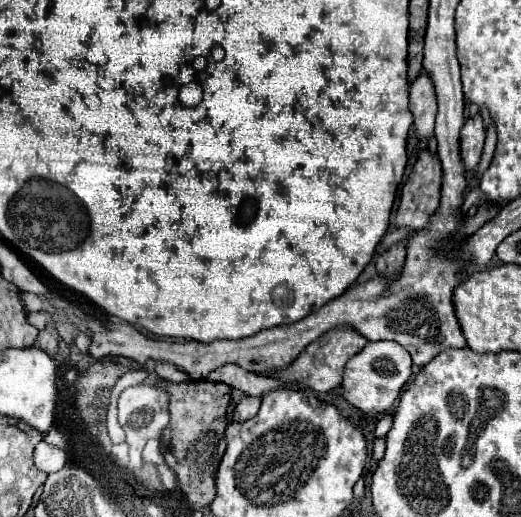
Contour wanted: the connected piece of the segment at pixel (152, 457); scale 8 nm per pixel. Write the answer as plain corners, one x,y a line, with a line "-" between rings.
152,439
150,443
146,443
144,453
142,453
142,459
144,459
146,463
154,463
154,465
164,463
164,457
162,457
162,453
160,453
160,441
158,441
158,439

